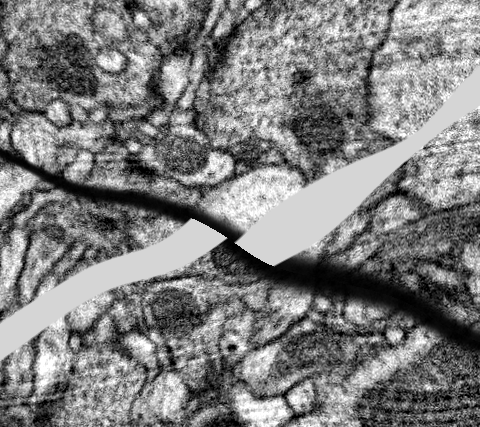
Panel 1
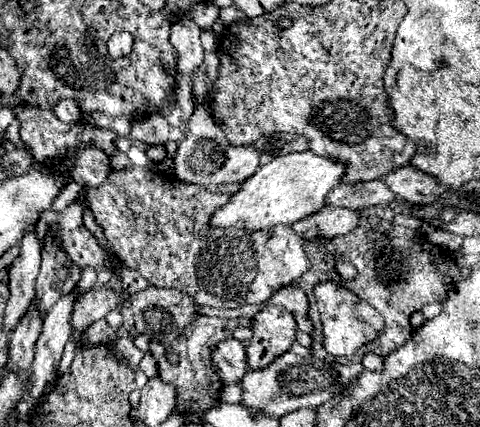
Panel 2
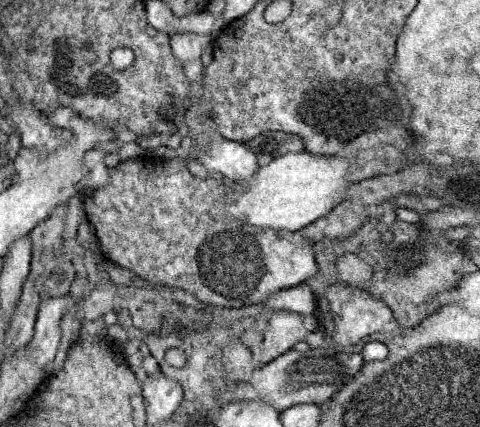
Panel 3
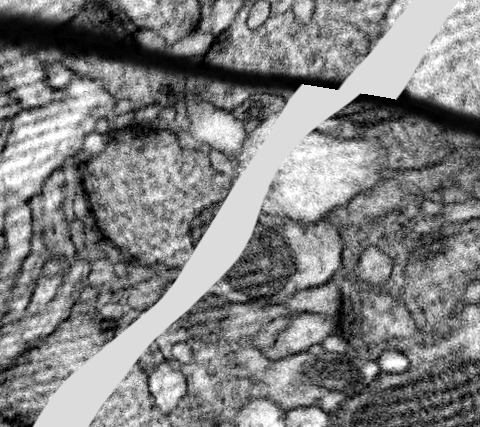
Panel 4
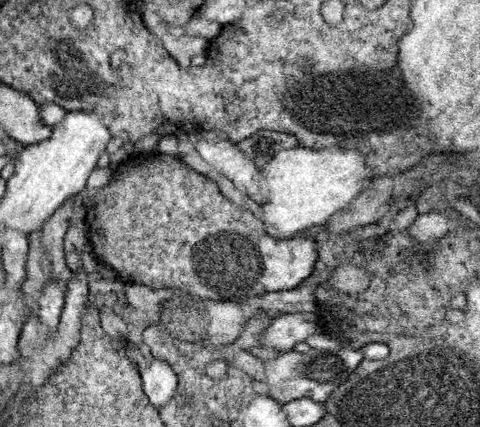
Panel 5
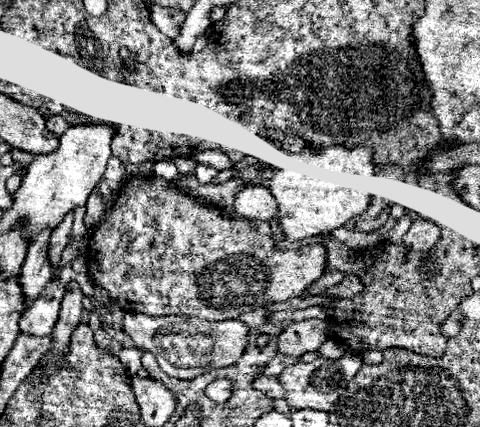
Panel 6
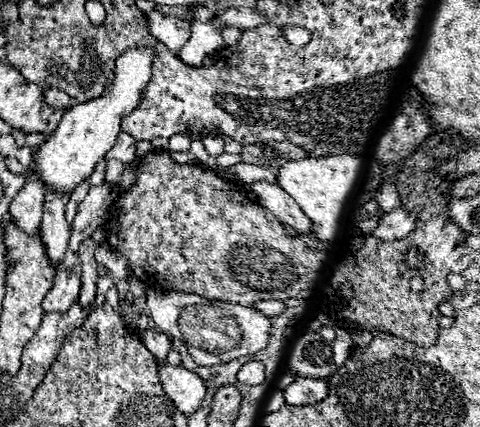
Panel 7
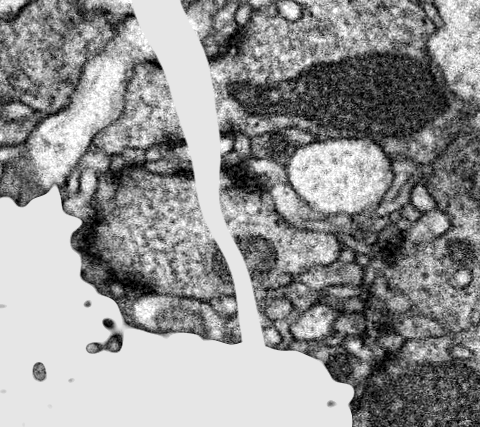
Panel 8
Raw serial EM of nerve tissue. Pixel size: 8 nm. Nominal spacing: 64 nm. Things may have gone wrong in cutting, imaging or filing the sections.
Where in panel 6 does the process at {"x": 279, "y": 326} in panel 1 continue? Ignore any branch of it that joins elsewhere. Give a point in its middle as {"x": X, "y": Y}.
{"x": 299, "y": 338}

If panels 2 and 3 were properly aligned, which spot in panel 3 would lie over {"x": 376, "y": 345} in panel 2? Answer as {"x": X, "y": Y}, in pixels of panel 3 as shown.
{"x": 381, "y": 334}

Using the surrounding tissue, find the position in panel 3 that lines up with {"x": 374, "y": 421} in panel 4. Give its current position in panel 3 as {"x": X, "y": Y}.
{"x": 359, "y": 409}

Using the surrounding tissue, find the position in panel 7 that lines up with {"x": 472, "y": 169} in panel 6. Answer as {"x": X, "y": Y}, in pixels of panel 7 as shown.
{"x": 459, "y": 175}

